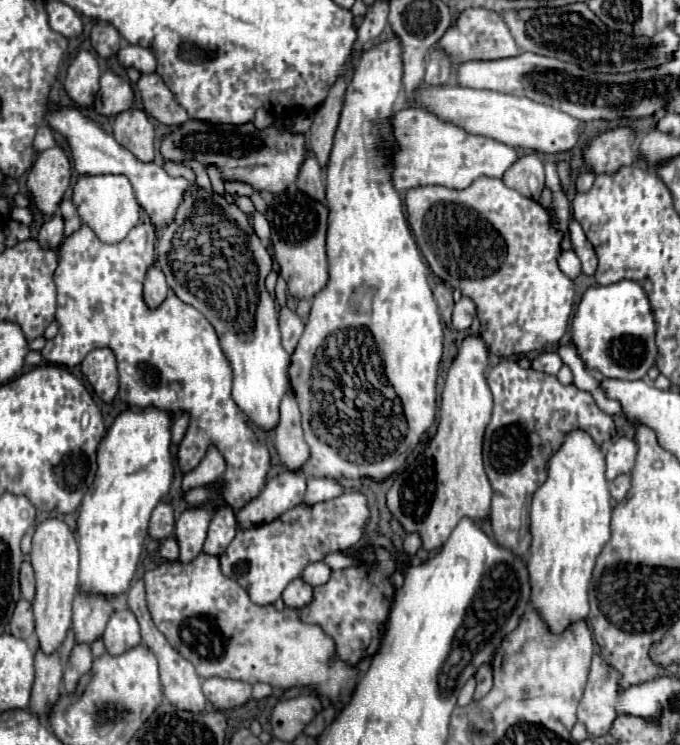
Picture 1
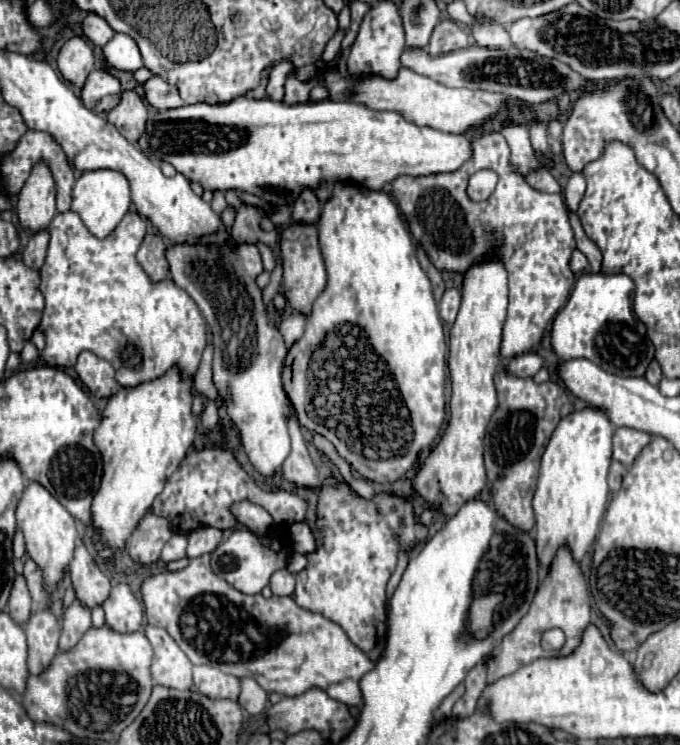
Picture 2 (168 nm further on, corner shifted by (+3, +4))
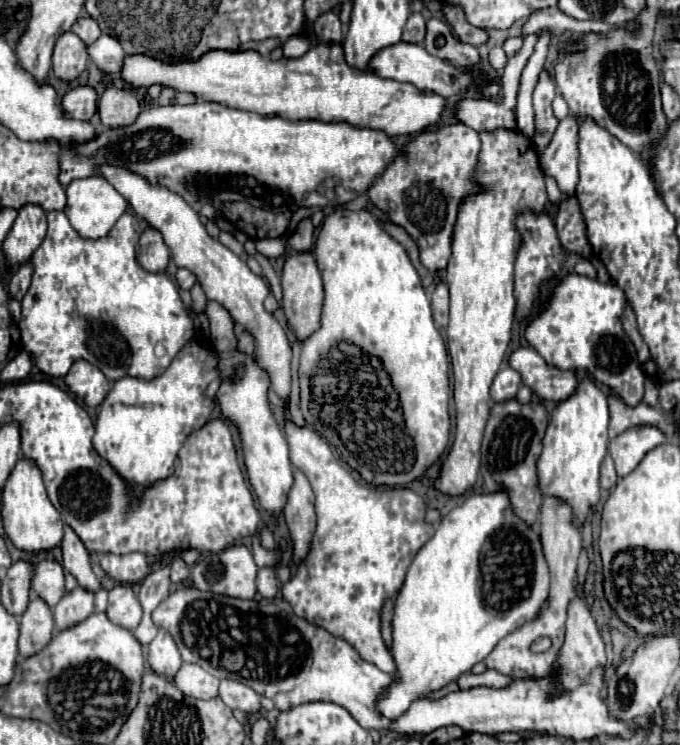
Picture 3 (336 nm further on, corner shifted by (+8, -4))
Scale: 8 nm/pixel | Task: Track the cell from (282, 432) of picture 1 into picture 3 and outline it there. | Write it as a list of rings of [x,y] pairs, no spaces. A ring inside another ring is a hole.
[[[295,472],[295,484],[289,492],[289,502],[285,506],[285,520],[293,542],[293,562],[301,564],[309,554],[309,544],[315,532],[315,510],[313,510],[313,490],[303,472]]]

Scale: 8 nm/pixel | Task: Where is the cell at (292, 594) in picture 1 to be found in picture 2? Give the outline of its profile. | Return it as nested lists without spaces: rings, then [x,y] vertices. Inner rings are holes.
[[[278,570],[270,578],[270,588],[272,588],[274,596],[292,596],[294,584],[296,584],[294,574],[288,572],[288,570]]]

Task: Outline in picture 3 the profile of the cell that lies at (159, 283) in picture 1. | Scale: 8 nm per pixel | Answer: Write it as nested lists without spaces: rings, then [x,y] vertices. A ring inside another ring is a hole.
[[[147,228],[137,246],[137,260],[149,272],[163,272],[169,262],[169,248],[159,230]]]

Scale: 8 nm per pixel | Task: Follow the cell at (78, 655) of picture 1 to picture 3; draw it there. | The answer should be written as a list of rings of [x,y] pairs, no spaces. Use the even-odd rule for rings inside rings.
[[[73,588],[67,596],[61,598],[61,602],[55,606],[55,624],[57,630],[65,630],[81,620],[85,620],[87,616],[93,614],[93,592],[89,592],[87,588]]]

